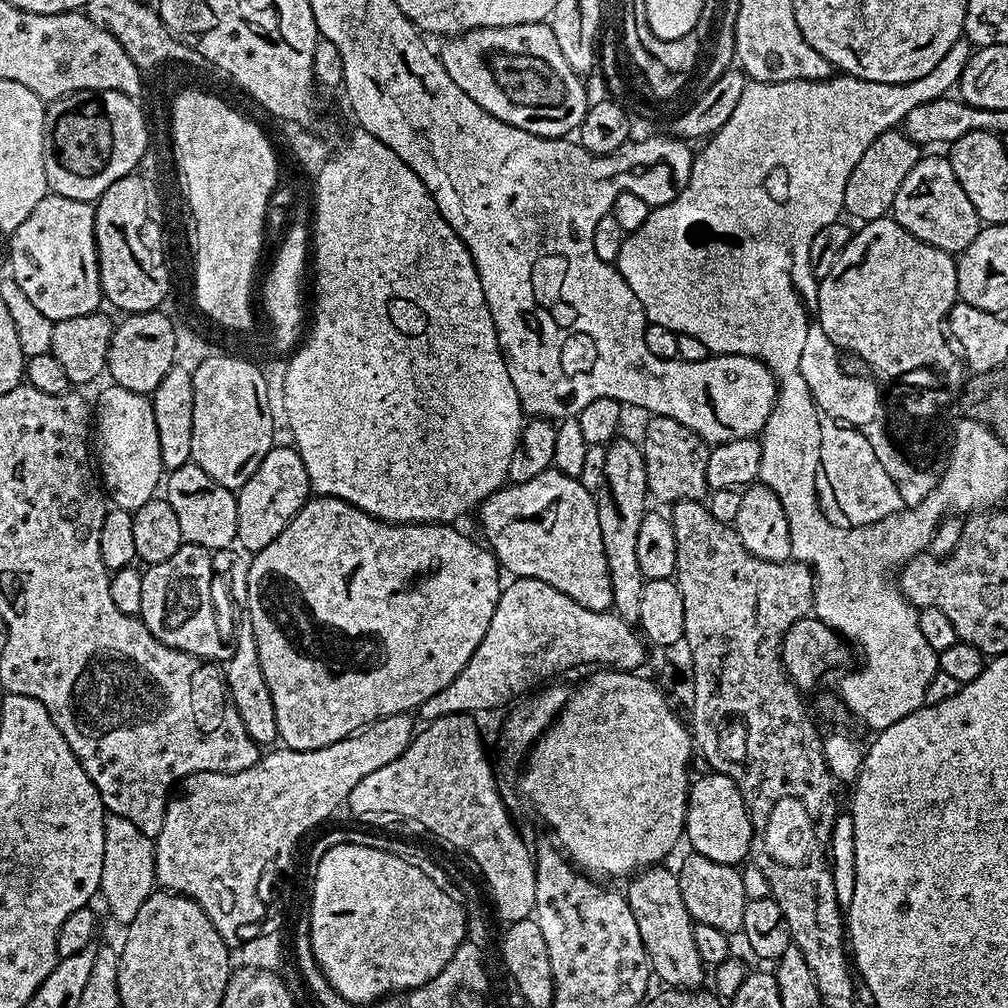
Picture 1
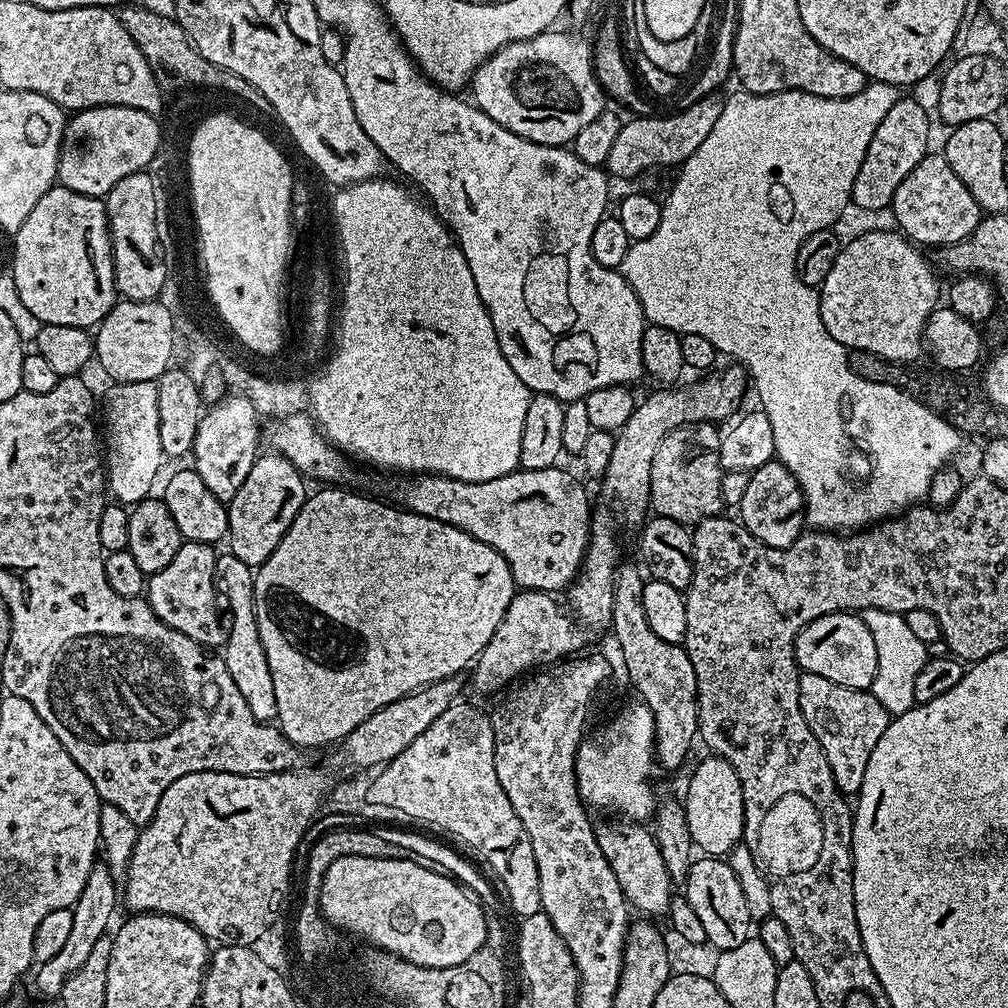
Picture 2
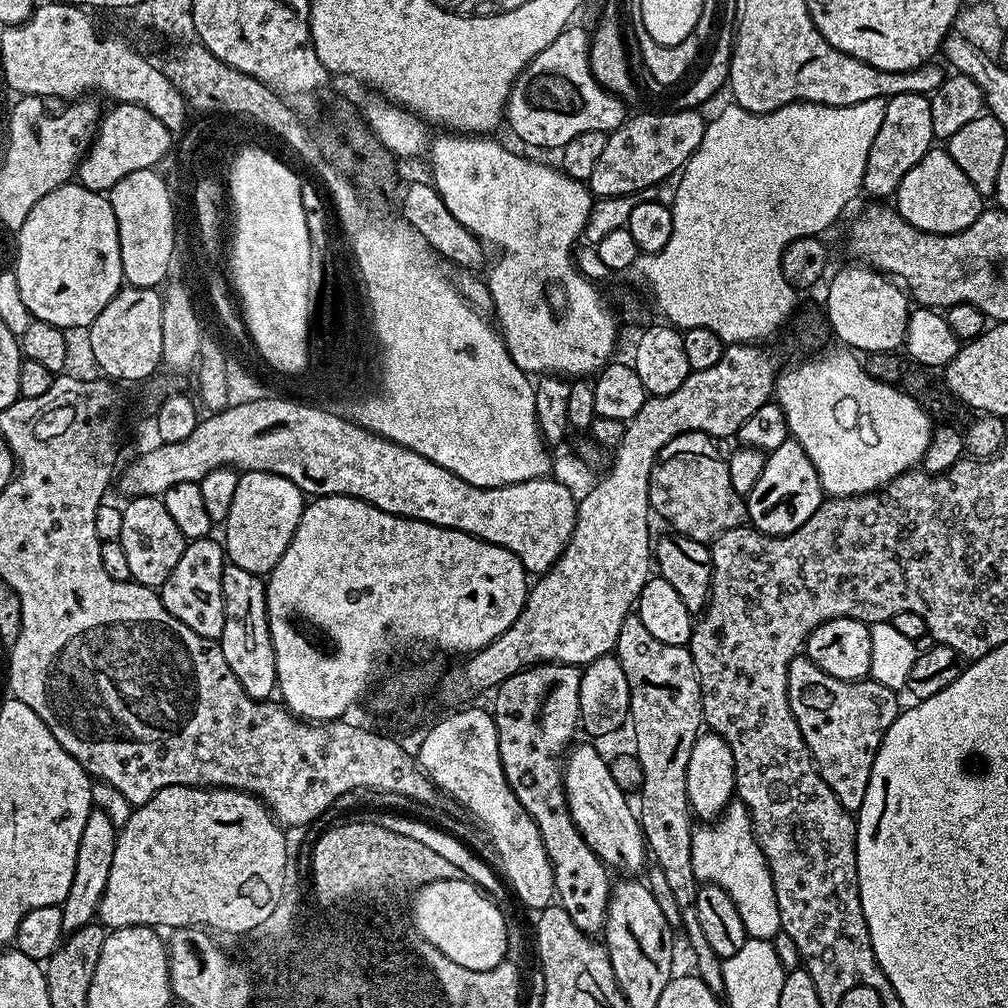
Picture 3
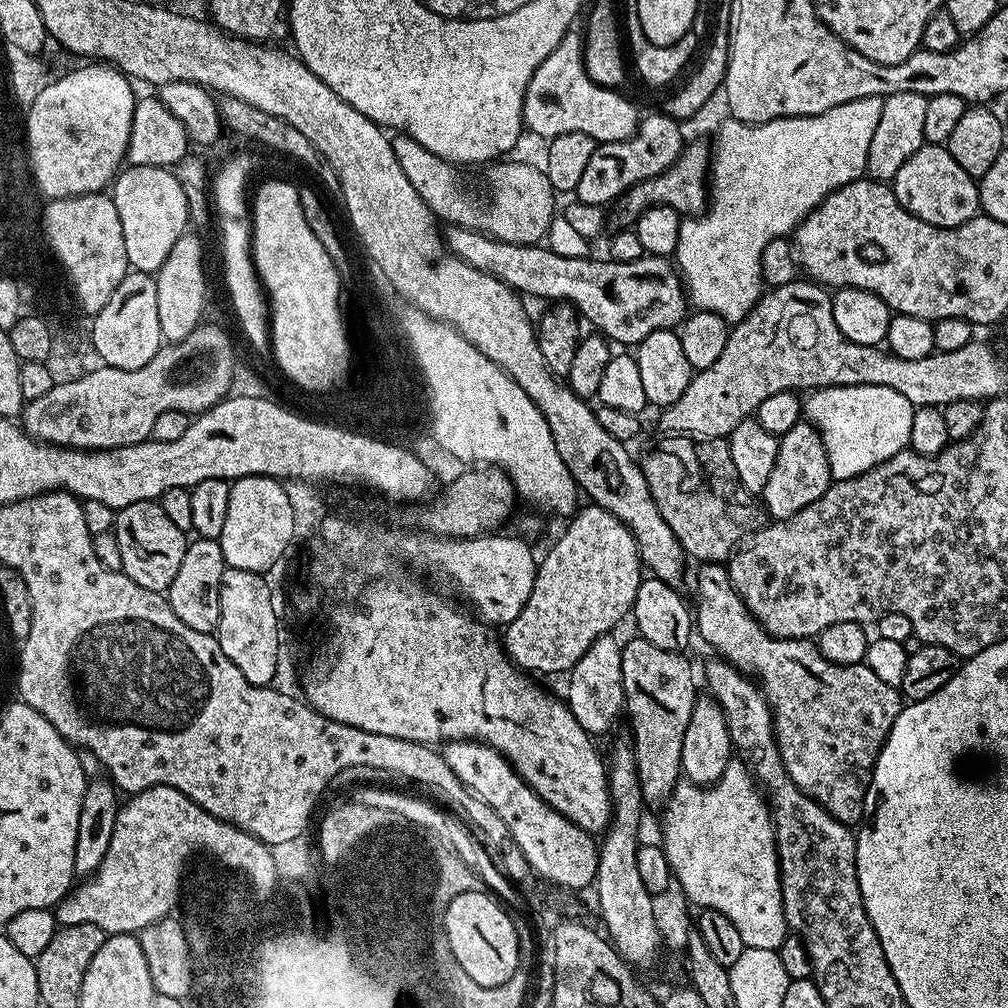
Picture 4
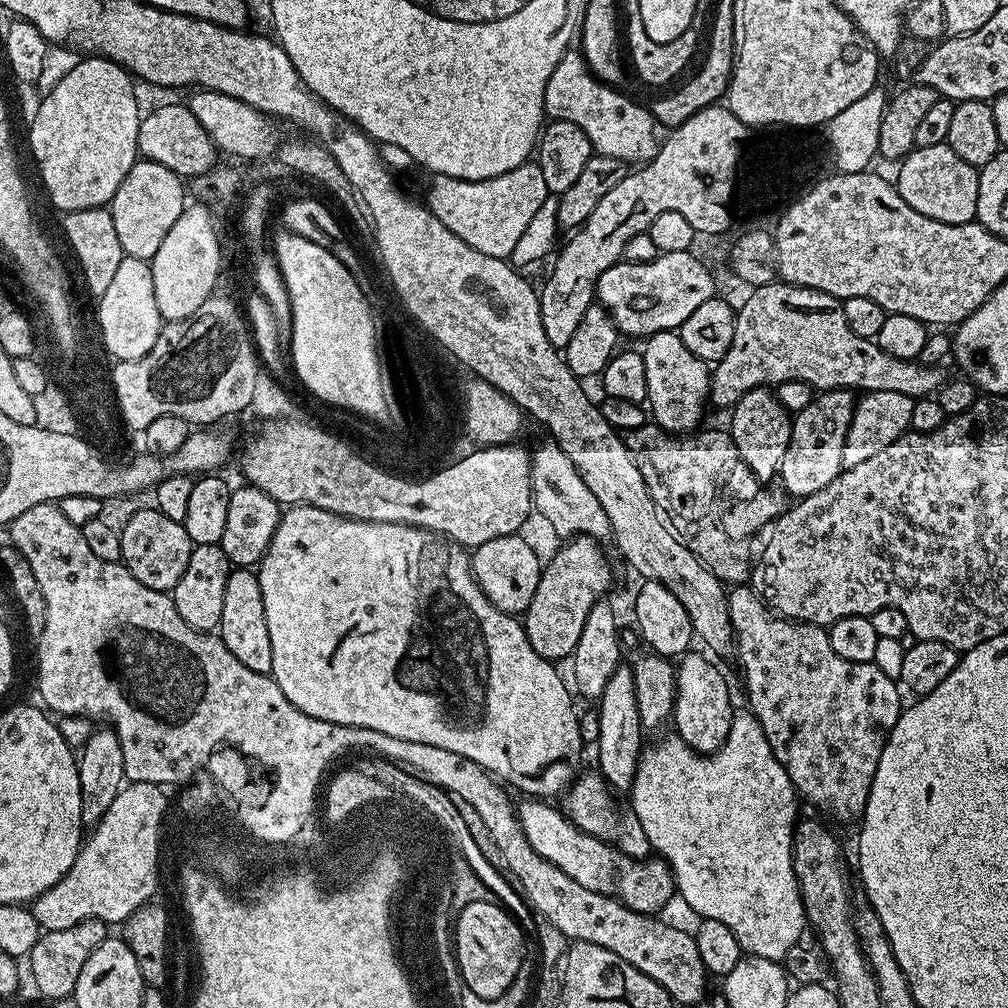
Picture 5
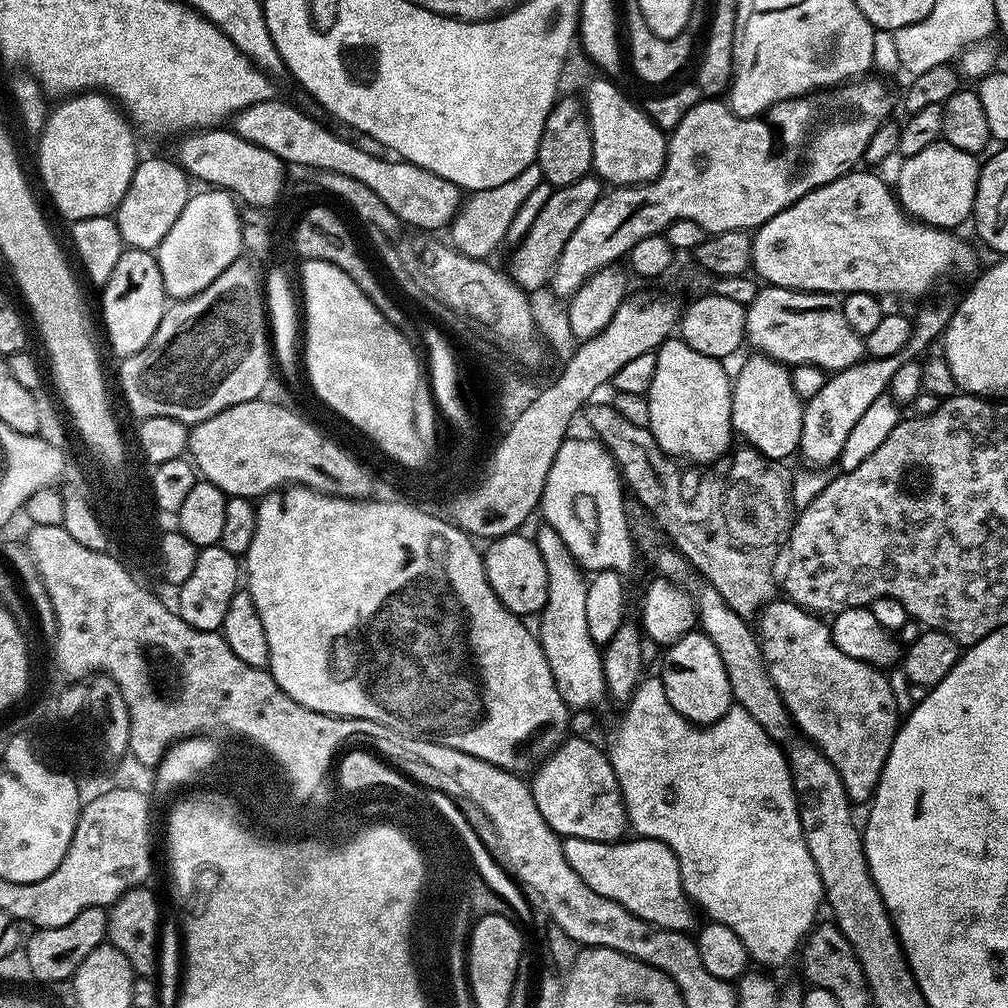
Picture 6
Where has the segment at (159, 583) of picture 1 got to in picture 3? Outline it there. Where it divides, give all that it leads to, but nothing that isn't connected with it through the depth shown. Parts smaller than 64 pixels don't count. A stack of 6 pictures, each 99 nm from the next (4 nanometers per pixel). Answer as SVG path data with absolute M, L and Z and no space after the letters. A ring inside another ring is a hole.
M219 539L190 540L184 545L178 566L170 570L170 578L158 590L160 600L190 630L202 638L219 641L224 625L224 599L222 598L222 574L226 567L226 553Z

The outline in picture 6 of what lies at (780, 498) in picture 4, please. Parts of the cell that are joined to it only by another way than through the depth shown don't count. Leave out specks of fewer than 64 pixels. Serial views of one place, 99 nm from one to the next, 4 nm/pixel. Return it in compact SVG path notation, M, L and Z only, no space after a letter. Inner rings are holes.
M936 300L933 304L922 306L920 304L911 317L910 342L906 342L906 346L902 346L898 354L890 358L865 358L853 368L833 372L825 379L822 390L818 390L814 398L806 401L802 414L802 438L798 452L801 457L804 455L805 465L824 470L829 467L827 464L835 465L839 461L842 446L846 446L846 438L850 438L850 430L854 430L858 418L862 418L866 409L889 391L894 374L898 374L902 365L913 363L917 358L923 357L929 351L927 348L935 340L937 343L943 337L952 317L952 309L953 305L944 300Z

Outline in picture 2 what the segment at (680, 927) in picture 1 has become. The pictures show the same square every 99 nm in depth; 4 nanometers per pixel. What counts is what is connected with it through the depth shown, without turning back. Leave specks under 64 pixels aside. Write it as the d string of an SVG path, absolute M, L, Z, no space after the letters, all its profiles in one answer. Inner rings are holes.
M612 818L609 824L596 828L596 841L602 846L602 854L606 854L606 862L610 862L610 870L614 870L614 878L618 878L618 886L622 886L622 894L629 905L635 911L637 908L645 912L645 917L663 917L674 895L674 881L666 870L666 862L662 862L662 850L655 835L644 827L640 822L621 822Z

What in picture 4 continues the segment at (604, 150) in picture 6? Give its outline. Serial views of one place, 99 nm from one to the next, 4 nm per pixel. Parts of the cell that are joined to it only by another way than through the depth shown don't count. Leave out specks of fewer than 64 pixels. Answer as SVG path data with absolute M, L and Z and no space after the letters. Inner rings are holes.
M578 31L564 33L562 42L546 54L546 62L534 70L534 78L524 95L524 127L549 141L558 134L586 134L599 143L622 142L636 135L642 112L639 112L619 91L603 88L588 77L584 68L584 38Z

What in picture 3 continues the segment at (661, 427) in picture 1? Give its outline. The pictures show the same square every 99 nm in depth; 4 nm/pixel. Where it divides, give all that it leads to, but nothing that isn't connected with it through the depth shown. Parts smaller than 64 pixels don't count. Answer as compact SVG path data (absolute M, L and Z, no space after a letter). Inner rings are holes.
M683 432L666 444L652 465L652 481L648 483L648 502L653 513L656 512L669 524L673 533L689 536L698 542L708 544L726 530L741 527L747 521L747 503L734 488L726 489L730 480L725 476L726 464L720 460L725 457L713 437L704 432Z

